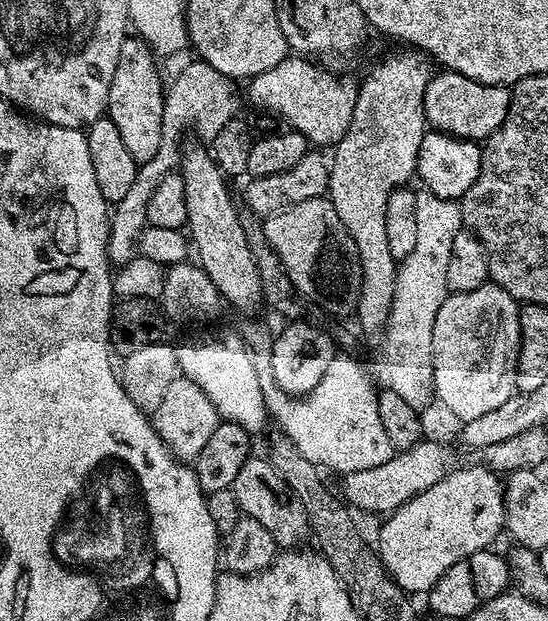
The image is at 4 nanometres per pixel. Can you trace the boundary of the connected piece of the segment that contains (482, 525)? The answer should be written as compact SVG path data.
M467 464L391 512L378 533L376 552L391 579L407 595L426 595L448 567L493 546L505 520L503 478L488 467Z

